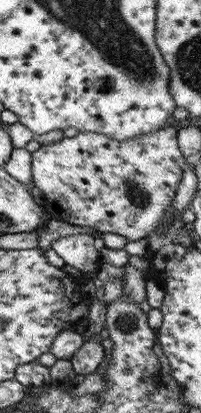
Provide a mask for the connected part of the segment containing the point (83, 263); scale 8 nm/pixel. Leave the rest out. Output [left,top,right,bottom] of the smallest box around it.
[49,234,102,272]

